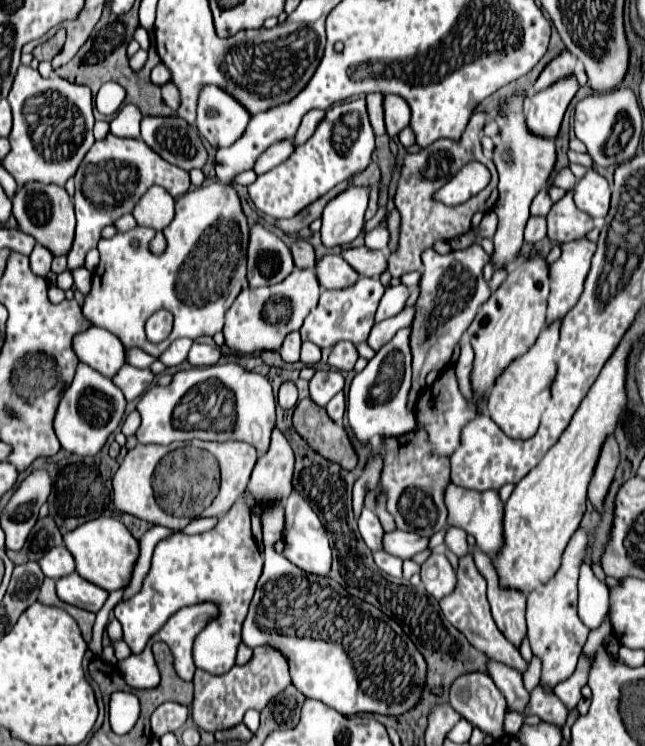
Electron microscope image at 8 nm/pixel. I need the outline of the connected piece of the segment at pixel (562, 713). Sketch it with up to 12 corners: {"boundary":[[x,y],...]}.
{"boundary":[[540,686],[530,692],[526,716],[565,725],[568,710],[554,694]]}

